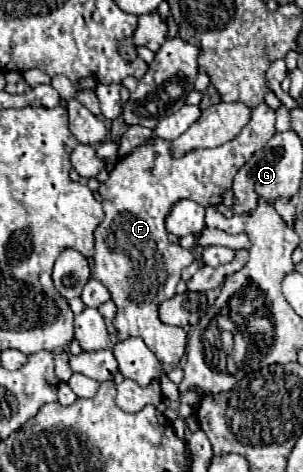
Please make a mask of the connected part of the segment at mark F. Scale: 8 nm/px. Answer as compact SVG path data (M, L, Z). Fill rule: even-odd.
M260 103L254 113L250 123L240 131L238 137L232 141L214 147L214 149L192 149L182 157L172 155L170 141L166 139L148 139L146 143L138 145L130 155L118 159L116 167L110 171L110 177L100 183L98 193L104 197L102 207L104 207L104 219L94 231L94 261L92 261L92 277L104 283L104 287L110 291L112 301L116 303L116 316L114 319L114 329L116 329L119 340L128 337L141 337L152 349L152 353L160 359L164 365L178 365L182 355L186 353L187 333L181 327L168 327L159 320L158 305L164 299L170 299L176 295L176 285L180 281L180 273L184 267L188 267L194 261L192 251L174 245L168 241L168 233L164 229L164 217L170 213L170 207L182 199L190 197L193 201L200 203L202 207L216 207L222 203L222 195L232 187L232 179L236 171L258 151L262 149L268 139L276 133L274 129L274 119L276 111L268 107L266 103Z

